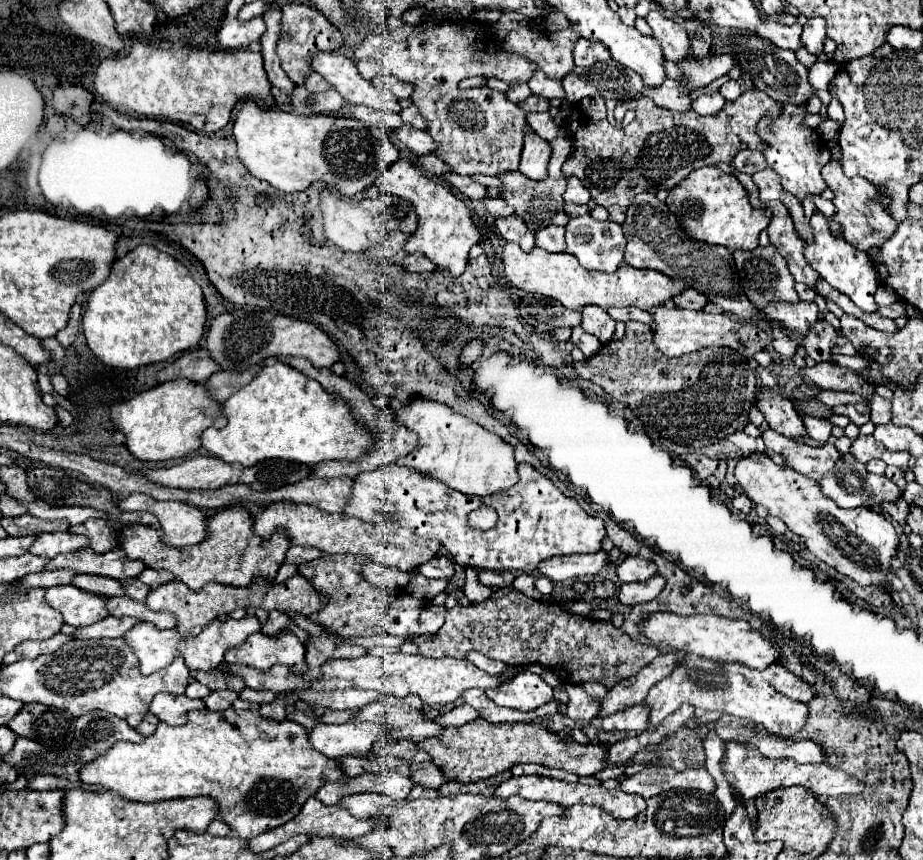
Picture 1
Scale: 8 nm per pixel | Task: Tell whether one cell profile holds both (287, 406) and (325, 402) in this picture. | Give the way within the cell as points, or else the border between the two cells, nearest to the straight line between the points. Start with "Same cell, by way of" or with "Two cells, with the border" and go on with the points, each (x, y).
Same cell, by way of (306, 400)

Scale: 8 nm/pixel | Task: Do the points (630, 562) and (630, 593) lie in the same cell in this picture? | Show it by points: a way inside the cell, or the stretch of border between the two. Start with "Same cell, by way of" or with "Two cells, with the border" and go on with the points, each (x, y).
Two cells, with the border (623, 583), (646, 581), (647, 579), (653, 577), (653, 575), (658, 574)

